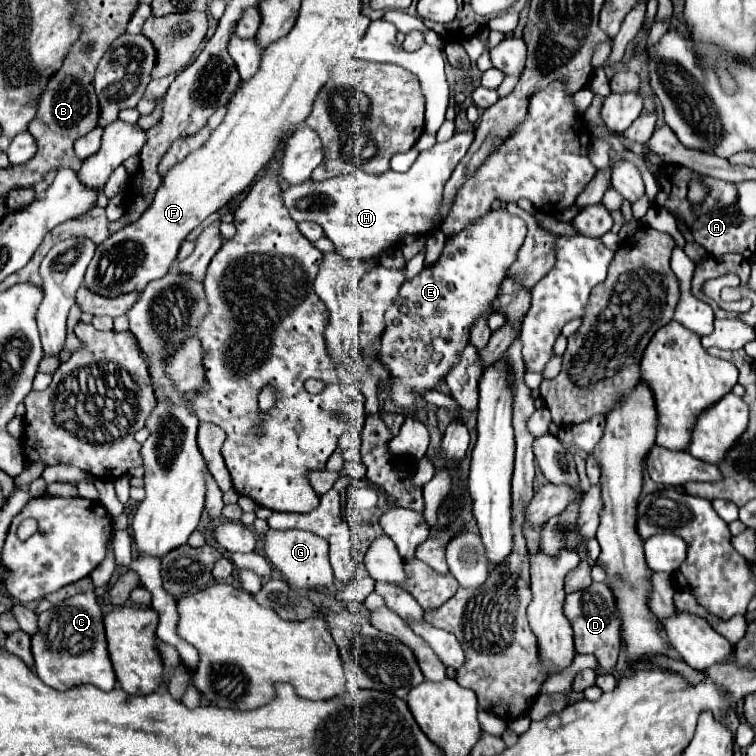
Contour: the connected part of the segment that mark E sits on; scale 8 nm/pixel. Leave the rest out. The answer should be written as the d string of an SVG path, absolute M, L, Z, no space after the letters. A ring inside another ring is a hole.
M491 210L479 220L479 224L473 224L451 236L445 242L439 260L423 268L415 278L401 286L399 298L393 300L385 312L387 326L381 336L379 350L379 360L391 376L389 396L397 408L413 408L425 392L437 390L437 386L445 380L445 374L449 374L449 370L459 362L463 348L469 344L473 324L493 312L493 302L501 290L501 282L507 278L509 266L517 260L517 250L525 240L525 232L527 228L521 218L507 214L507 210Z

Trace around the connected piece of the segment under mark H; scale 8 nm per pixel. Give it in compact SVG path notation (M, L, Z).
M457 132L445 142L419 152L413 166L399 174L387 170L383 174L365 174L355 170L347 176L335 176L323 182L307 180L283 192L283 202L295 222L315 222L325 230L325 236L335 244L335 252L349 260L373 258L383 250L401 244L407 236L427 236L435 230L443 188L451 178L457 162L467 154L475 134Z

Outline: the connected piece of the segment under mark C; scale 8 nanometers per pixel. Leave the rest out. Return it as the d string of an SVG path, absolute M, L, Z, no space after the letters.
M75 594L39 614L39 630L31 636L35 674L57 690L67 690L75 684L93 684L101 690L113 690L117 680L105 644L103 610L97 604L95 594Z

